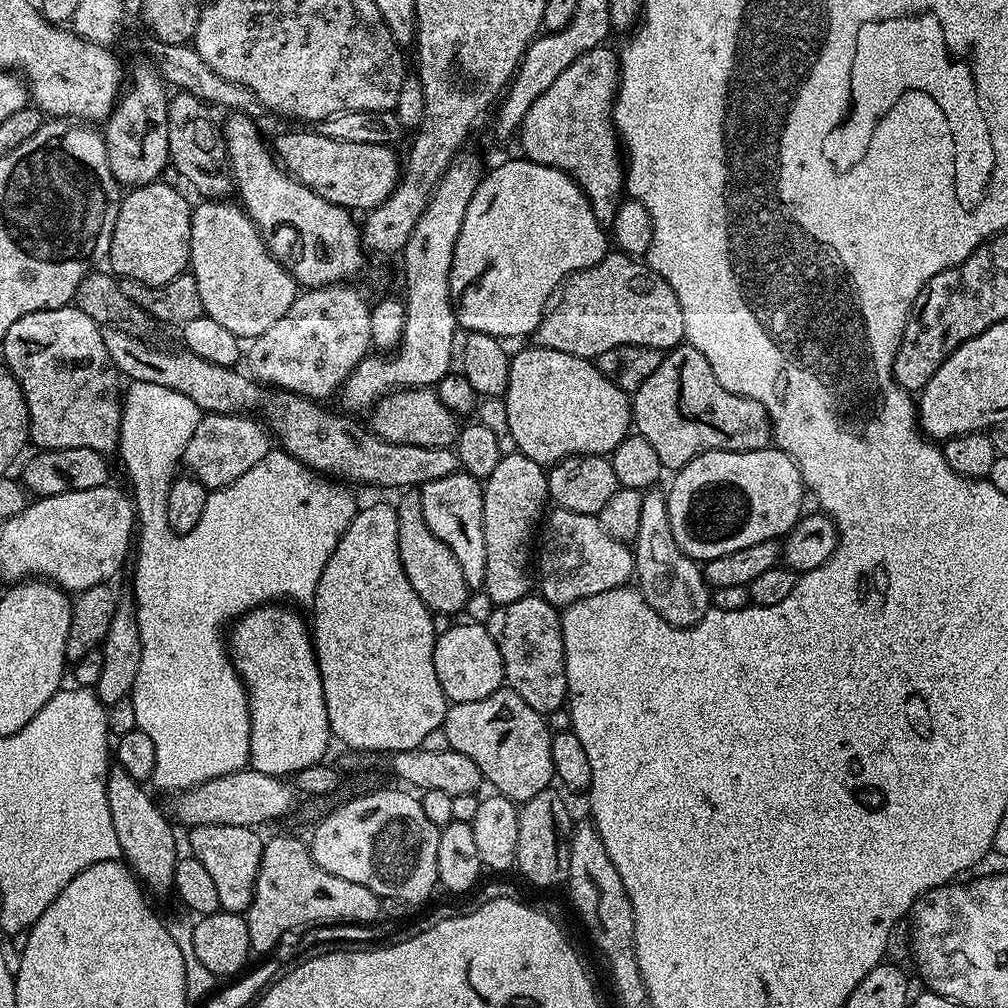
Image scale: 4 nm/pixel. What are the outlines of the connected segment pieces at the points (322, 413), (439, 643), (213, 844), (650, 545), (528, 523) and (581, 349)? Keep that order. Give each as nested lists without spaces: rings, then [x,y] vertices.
[[[105,327],[103,333],[112,365],[121,377],[178,390],[178,394],[186,394],[204,414],[256,414],[261,408],[275,443],[313,473],[328,478],[337,476],[352,484],[373,484],[376,488],[416,490],[426,482],[435,482],[437,478],[461,471],[460,460],[451,447],[402,446],[386,442],[365,425],[364,429],[355,424],[349,415],[331,412],[324,408],[328,406],[309,400],[307,396],[295,396],[293,392],[283,390],[267,396],[264,393],[267,391],[251,375],[240,373],[236,368],[214,366],[214,362],[206,362],[187,350],[167,352],[164,348],[155,348],[147,339],[131,336],[117,328]]]
[[[453,623],[452,628],[437,636],[434,646],[434,674],[438,674],[444,695],[452,704],[478,702],[478,698],[494,694],[505,683],[502,654],[498,654],[498,646],[494,646],[494,638],[490,638],[487,627],[463,623]]]
[[[206,824],[191,829],[187,834],[187,851],[198,862],[202,862],[203,868],[210,873],[210,879],[214,881],[214,886],[218,893],[218,902],[221,909],[226,912],[247,913],[250,902],[254,898],[254,886],[258,878],[258,870],[262,862],[264,853],[265,837],[259,836],[256,828],[246,826],[218,826],[217,824]]]
[[[663,491],[644,492],[642,519],[638,522],[634,555],[634,580],[638,591],[659,616],[666,618],[666,622],[675,628],[692,628],[702,622],[710,607],[710,585],[704,579],[701,565],[691,560],[678,546],[678,542],[674,542],[674,530],[670,530],[668,497]]]
[[[512,450],[509,456],[508,453],[501,455],[494,474],[483,481],[482,487],[486,534],[486,578],[482,590],[495,605],[518,602],[518,598],[530,592],[528,567],[534,564],[534,541],[546,512],[544,503],[547,505],[550,500],[548,473],[538,462]]]
[[[619,250],[609,251],[608,255],[600,259],[600,263],[590,266],[581,272],[573,272],[558,289],[558,295],[551,301],[550,307],[545,311],[542,322],[536,328],[534,333],[534,344],[537,348],[549,348],[550,350],[562,350],[562,354],[574,354],[581,356],[583,360],[592,360],[606,354],[608,350],[614,350],[624,346],[634,347],[654,347],[661,350],[671,350],[677,344],[684,340],[684,323],[682,322],[682,306],[678,306],[678,294],[674,294],[674,290],[670,286],[670,282],[666,282],[666,278],[662,278],[662,274],[658,274],[643,259],[630,256]]]

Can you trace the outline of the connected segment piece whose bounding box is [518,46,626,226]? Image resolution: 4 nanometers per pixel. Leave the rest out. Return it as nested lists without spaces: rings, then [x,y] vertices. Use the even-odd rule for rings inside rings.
[[[601,46],[584,52],[575,60],[570,62],[570,66],[566,66],[566,70],[562,70],[562,74],[558,74],[558,78],[554,78],[554,82],[550,86],[550,90],[546,90],[534,102],[534,106],[530,106],[530,110],[526,110],[526,118],[521,122],[518,129],[518,137],[520,136],[520,144],[524,147],[523,155],[527,159],[538,162],[542,166],[554,166],[558,170],[562,170],[570,178],[574,178],[574,182],[586,194],[586,198],[590,202],[590,206],[594,210],[594,214],[599,218],[601,224],[608,226],[617,219],[616,211],[620,208],[620,195],[623,197],[626,192],[626,164],[622,159],[622,145],[619,136],[616,135],[616,123],[612,121],[612,105],[616,102],[616,90],[620,86],[620,61],[615,51],[611,52],[608,46]]]

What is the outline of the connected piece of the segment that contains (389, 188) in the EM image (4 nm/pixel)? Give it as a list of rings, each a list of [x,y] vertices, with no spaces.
[[[315,130],[284,132],[274,143],[274,155],[285,172],[314,194],[326,198],[326,202],[349,210],[371,210],[390,198],[402,175],[402,160],[396,157],[395,150],[386,144],[336,141],[322,137]]]

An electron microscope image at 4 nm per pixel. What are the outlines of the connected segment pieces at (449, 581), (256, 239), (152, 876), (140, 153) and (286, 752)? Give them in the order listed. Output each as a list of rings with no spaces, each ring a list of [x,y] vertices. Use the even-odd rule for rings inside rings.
[[[404,494],[400,504],[395,505],[398,514],[398,554],[404,567],[406,578],[410,578],[410,586],[414,586],[414,594],[422,598],[426,607],[433,613],[456,614],[465,607],[470,595],[466,578],[462,578],[462,566],[458,566],[458,558],[454,558],[450,546],[438,538],[426,526],[426,514],[422,514],[422,502],[419,495]]]
[[[208,200],[205,204],[199,205],[197,203],[193,207],[192,225],[190,226],[190,271],[194,282],[198,282],[198,294],[202,298],[204,315],[214,318],[214,322],[218,322],[218,326],[223,326],[225,330],[230,330],[230,334],[239,336],[241,341],[244,342],[251,342],[257,336],[266,334],[266,330],[270,330],[270,326],[274,326],[274,322],[278,322],[278,318],[282,318],[282,314],[286,314],[286,310],[290,310],[290,306],[294,306],[298,295],[298,285],[292,273],[288,271],[285,265],[279,264],[270,255],[267,246],[264,245],[264,239],[260,237],[260,231],[256,229],[256,223],[248,217],[248,213],[236,202],[227,204],[224,200]]]
[[[119,766],[109,767],[106,802],[110,802],[110,818],[114,818],[114,834],[118,834],[123,859],[149,893],[157,892],[164,896],[174,889],[174,870],[178,859],[176,832],[172,829],[173,821],[164,817],[163,810],[144,788],[147,787],[141,781],[130,778],[126,770]]]
[[[152,62],[147,63],[138,65],[133,72],[131,69],[130,87],[116,101],[116,107],[112,109],[102,128],[110,174],[114,176],[117,184],[128,190],[140,188],[144,184],[157,183],[163,177],[160,175],[163,174],[164,167],[169,167],[170,164],[168,158],[170,92],[157,65]]]
[[[276,602],[252,608],[231,625],[226,636],[232,665],[236,667],[236,673],[248,689],[250,714],[248,763],[255,772],[281,778],[295,777],[296,773],[321,763],[327,757],[324,755],[328,752],[328,740],[333,739],[326,710],[326,698],[322,690],[320,667],[316,661],[314,637],[310,631],[309,621],[305,617],[303,620],[295,610],[297,611],[295,607],[281,606]]]

